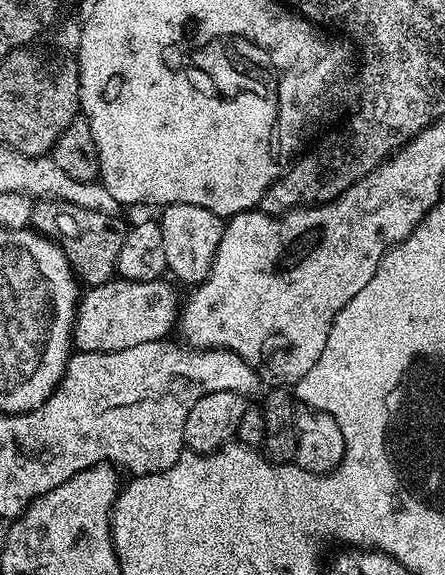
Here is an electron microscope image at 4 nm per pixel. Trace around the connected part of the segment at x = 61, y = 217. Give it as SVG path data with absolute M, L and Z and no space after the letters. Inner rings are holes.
M44 199L34 203L30 227L59 244L67 261L74 268L75 276L87 288L92 288L115 278L120 245L124 245L128 230L127 224L122 224L120 220L118 215L100 213L96 209L80 209L80 205L68 205L68 201Z

